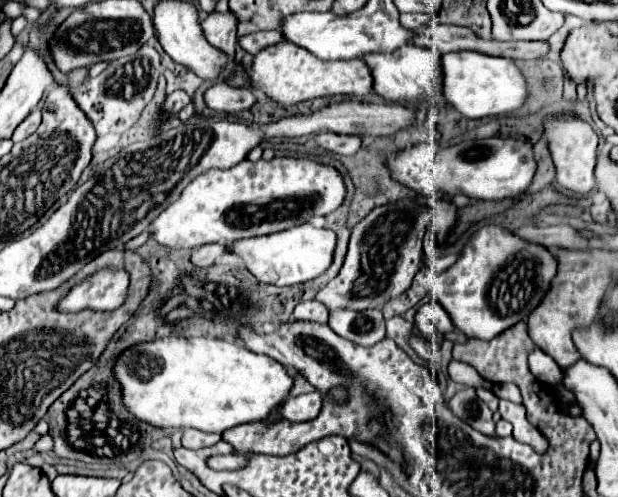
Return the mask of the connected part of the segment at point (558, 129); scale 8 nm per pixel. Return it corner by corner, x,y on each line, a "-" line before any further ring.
574,117
568,119
548,119
546,121
546,139
548,139
548,147
556,165
556,179
558,185
580,195
586,197
594,187
596,187
596,179
594,179
594,167
596,167
596,147
598,147
598,135
594,133
594,129
584,123
578,121

